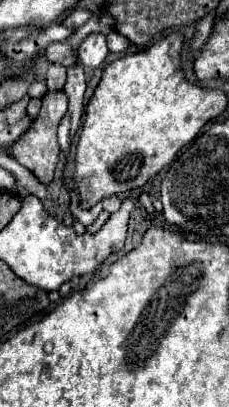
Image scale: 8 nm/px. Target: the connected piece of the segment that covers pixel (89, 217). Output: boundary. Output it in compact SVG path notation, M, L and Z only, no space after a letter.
M74 188L69 189L70 210L72 214L85 226L92 224L103 211L103 202L100 201L89 209L81 209L78 204L78 195Z

